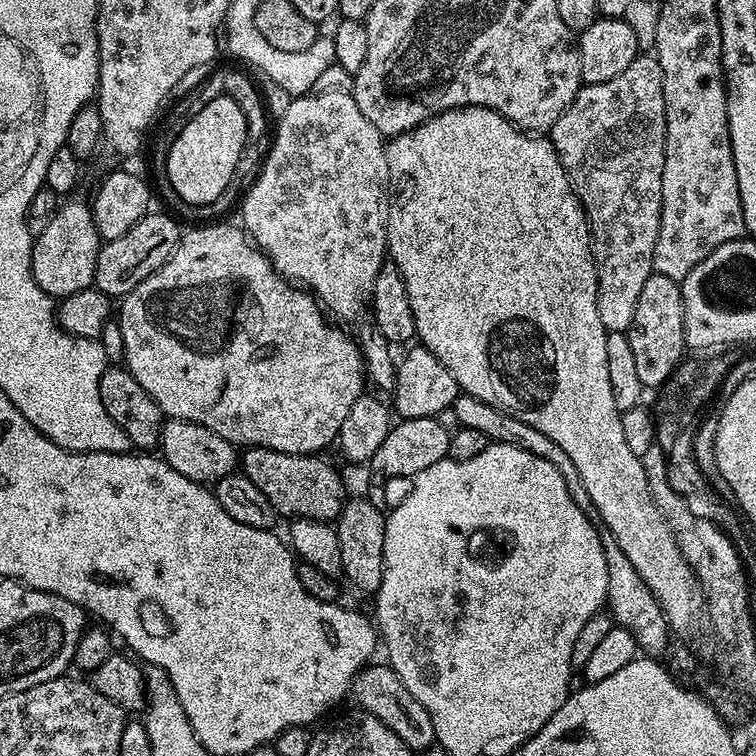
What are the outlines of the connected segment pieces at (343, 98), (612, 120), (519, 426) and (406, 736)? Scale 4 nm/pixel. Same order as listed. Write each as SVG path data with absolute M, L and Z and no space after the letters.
M313 91L311 94L297 96L292 99L286 114L278 117L277 126L274 128L274 135L271 137L272 149L268 152L268 157L264 160L264 169L260 172L260 177L252 184L252 189L244 196L244 209L240 216L242 227L250 237L253 244L260 251L265 252L268 259L272 261L277 272L285 280L293 285L299 286L312 293L317 301L322 305L323 311L329 317L340 320L355 321L357 317L365 311L370 300L370 293L374 286L374 278L378 278L378 270L385 264L388 256L388 225L386 223L386 189L388 183L388 163L386 162L385 137L381 136L379 130L358 110L358 102L352 97L351 91L344 92L320 92Z
M641 54L618 74L618 78L610 78L610 82L597 84L584 84L570 102L570 106L554 122L550 139L562 166L568 175L568 181L584 207L584 217L588 220L588 232L592 236L592 257L596 263L596 297L598 298L598 318L602 318L602 326L608 332L627 333L628 327L634 322L634 309L638 306L638 294L642 294L642 286L646 286L646 278L652 276L652 263L654 262L654 246L658 242L660 229L660 215L662 214L662 166L666 158L666 102L662 90L662 66L656 61L655 55Z
M461 392L456 397L456 401L453 402L450 409L450 416L457 420L455 423L459 427L478 430L482 434L486 434L488 441L493 444L518 446L522 450L530 450L530 454L538 454L538 458L546 458L546 462L550 462L550 466L554 466L554 470L558 470L559 474L562 475L562 480L566 482L566 490L569 491L570 498L573 498L574 502L577 503L578 508L582 509L588 516L596 516L596 508L590 500L590 494L586 491L581 475L574 467L574 462L551 438L546 438L546 434L534 430L534 426L526 426L526 422L514 418L514 414L506 414L498 406L490 406L490 402L482 402L482 398L474 398L465 392Z
M369 662L353 678L351 699L356 699L360 703L357 705L363 711L374 714L378 722L390 726L390 730L394 730L394 734L398 734L398 738L402 738L402 742L406 742L406 746L412 749L413 753L418 754L431 748L436 743L436 735L434 722L430 722L430 714L426 714L426 706L422 706L422 702L418 702L418 698L414 698L414 694L406 690L406 686L402 686L402 678L398 678L398 674L394 674L394 670L389 668L387 663L376 663Z

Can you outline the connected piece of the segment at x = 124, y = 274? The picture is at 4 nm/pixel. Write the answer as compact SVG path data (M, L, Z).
M149 211L148 215L134 222L134 226L130 226L130 230L122 234L122 238L101 243L94 281L99 292L105 292L109 298L123 298L130 290L134 290L134 286L150 278L150 274L157 272L171 258L181 238L182 228L170 217L156 211Z

